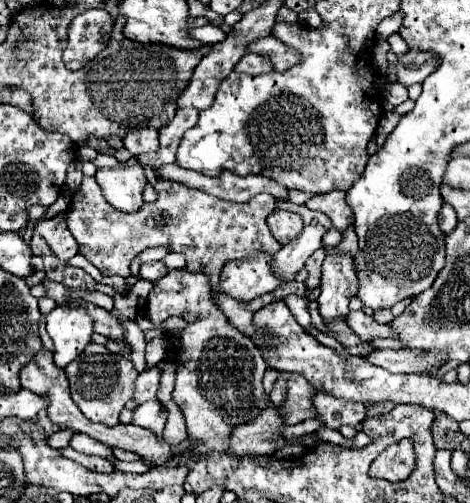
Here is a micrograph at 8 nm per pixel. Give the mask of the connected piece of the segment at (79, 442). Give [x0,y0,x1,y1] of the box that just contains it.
[71,434,117,466]

